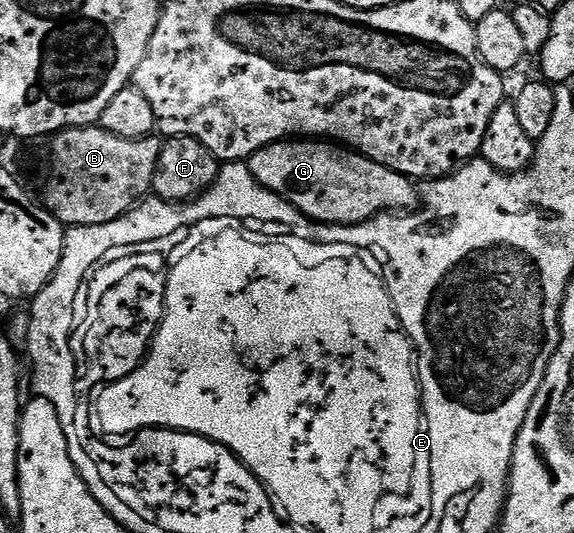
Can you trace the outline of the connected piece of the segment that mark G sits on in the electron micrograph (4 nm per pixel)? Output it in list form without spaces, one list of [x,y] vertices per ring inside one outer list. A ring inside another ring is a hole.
[[[334,141],[269,143],[250,156],[248,166],[264,190],[285,199],[316,223],[353,227],[378,215],[413,212],[420,203],[419,188],[405,175]]]

